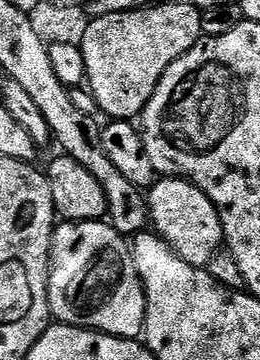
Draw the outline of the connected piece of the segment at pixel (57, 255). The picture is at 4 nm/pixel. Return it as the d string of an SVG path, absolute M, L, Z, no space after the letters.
M94 219L84 223L63 221L51 235L51 255L47 264L47 300L51 319L65 327L83 327L118 339L138 340L145 325L145 297L139 276L129 266L129 251L124 236L106 221Z

